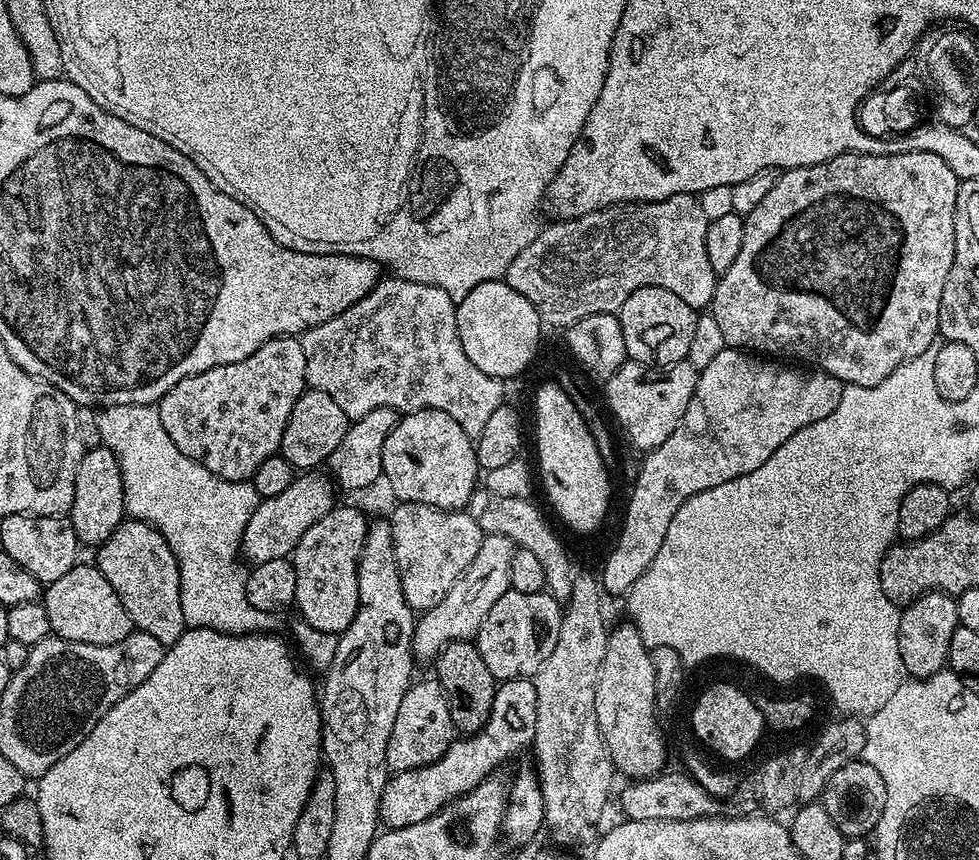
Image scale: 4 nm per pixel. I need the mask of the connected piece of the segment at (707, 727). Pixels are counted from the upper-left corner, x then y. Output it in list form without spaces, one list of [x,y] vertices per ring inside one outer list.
[[[712,684],[697,698],[692,708],[692,728],[705,749],[713,748],[718,755],[728,760],[740,760],[750,755],[760,735],[766,732],[761,705],[732,684]]]

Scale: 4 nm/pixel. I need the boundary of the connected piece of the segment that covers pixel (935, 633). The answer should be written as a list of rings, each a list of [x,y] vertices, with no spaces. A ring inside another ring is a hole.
[[[927,592],[912,604],[907,605],[900,613],[898,622],[898,652],[901,655],[901,666],[909,677],[924,680],[936,672],[945,671],[950,650],[950,638],[954,638],[954,630],[960,627],[958,606],[953,597],[943,592]]]

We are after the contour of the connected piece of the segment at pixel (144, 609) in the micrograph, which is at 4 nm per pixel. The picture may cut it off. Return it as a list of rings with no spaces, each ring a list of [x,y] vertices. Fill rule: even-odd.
[[[128,518],[116,527],[105,544],[99,545],[97,552],[100,553],[94,557],[94,563],[114,586],[118,598],[122,598],[122,606],[126,606],[133,625],[158,638],[165,646],[176,644],[186,631],[180,597],[180,567],[164,535],[151,524]]]

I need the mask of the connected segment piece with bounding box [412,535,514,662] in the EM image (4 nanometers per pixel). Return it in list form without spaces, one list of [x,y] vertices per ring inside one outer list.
[[[485,535],[480,543],[474,562],[450,586],[448,593],[433,608],[429,608],[417,619],[416,629],[412,635],[412,651],[415,659],[435,661],[440,651],[456,640],[471,641],[476,632],[486,622],[486,614],[494,607],[494,602],[502,598],[502,594],[510,591],[510,574],[514,543],[508,536]]]

